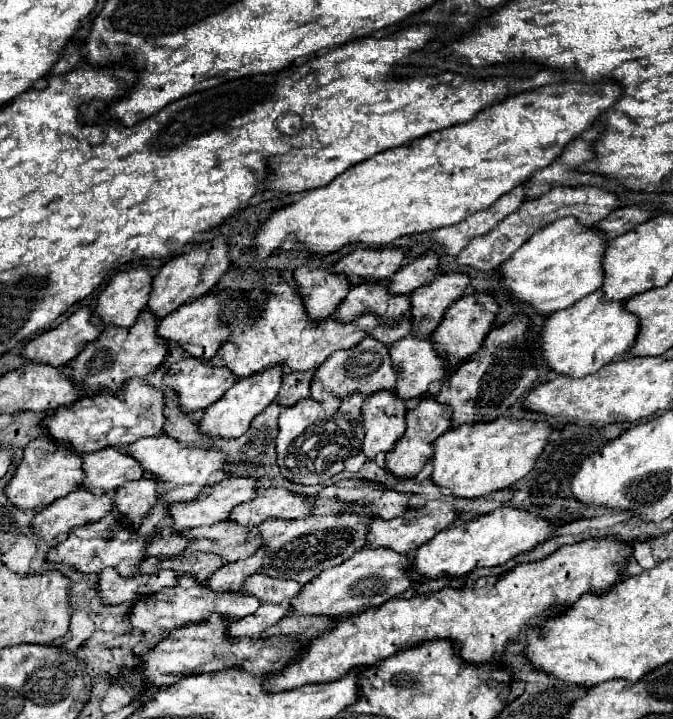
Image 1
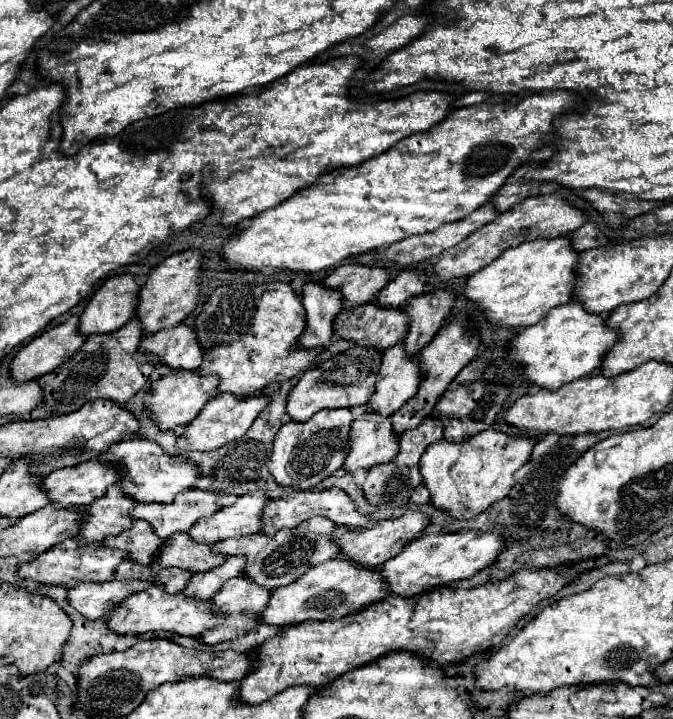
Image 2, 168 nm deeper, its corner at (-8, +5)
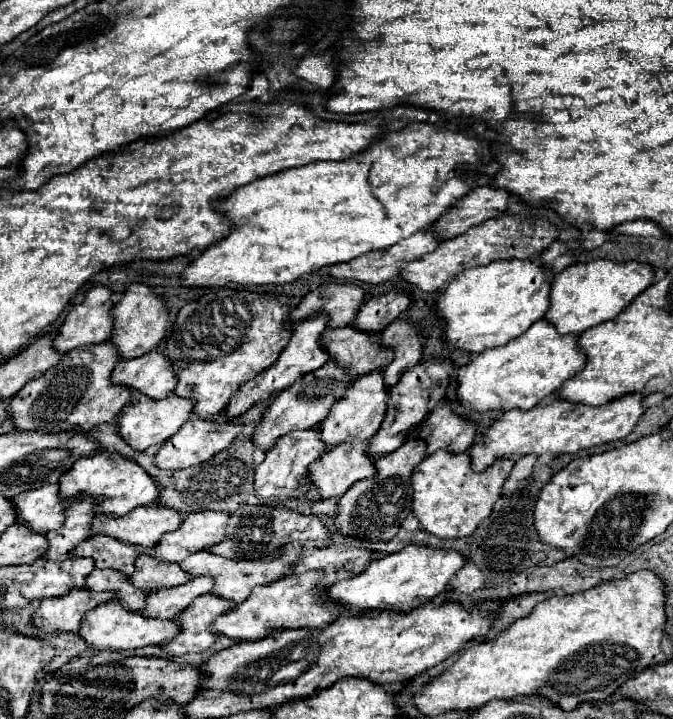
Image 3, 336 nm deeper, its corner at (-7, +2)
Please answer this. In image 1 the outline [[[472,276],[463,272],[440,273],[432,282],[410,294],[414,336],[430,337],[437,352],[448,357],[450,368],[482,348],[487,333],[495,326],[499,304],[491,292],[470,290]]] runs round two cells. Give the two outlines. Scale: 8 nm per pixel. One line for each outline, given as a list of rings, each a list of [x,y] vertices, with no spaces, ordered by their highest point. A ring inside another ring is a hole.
[[[463,272],[440,273],[432,282],[410,294],[414,336],[431,337],[443,321],[447,307],[470,290],[472,276]]]
[[[469,291],[447,307],[443,321],[437,326],[430,339],[435,344],[437,352],[444,353],[448,357],[451,369],[482,348],[487,333],[495,326],[499,307],[495,296],[491,292],[484,291]]]

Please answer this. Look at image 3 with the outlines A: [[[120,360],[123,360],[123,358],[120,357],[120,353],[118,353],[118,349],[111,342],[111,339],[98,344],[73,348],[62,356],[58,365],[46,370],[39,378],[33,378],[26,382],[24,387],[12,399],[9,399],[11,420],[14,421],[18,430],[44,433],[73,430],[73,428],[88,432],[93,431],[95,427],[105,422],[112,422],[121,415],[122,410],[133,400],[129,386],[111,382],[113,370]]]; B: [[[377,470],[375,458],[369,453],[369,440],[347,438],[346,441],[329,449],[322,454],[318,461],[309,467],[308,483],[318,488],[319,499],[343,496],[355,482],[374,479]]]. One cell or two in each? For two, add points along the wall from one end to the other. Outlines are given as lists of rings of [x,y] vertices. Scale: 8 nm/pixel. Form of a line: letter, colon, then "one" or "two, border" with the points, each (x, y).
A: one
B: one

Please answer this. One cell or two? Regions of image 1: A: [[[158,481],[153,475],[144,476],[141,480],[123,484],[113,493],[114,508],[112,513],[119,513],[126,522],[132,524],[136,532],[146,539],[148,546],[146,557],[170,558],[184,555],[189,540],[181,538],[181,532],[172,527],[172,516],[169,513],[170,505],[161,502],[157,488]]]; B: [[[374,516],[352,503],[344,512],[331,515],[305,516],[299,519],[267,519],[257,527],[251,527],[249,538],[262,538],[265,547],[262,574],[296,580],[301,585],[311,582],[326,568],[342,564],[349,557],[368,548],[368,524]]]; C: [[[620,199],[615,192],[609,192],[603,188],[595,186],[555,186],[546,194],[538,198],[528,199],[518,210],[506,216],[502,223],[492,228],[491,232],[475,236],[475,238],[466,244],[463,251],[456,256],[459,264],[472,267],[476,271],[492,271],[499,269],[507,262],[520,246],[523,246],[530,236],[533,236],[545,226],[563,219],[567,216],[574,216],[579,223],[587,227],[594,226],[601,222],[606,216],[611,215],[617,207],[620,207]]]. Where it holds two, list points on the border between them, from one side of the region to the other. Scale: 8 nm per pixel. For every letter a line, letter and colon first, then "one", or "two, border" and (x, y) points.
A: two, border (159, 501), (150, 508), (141, 523), (135, 528)
B: one
C: one

